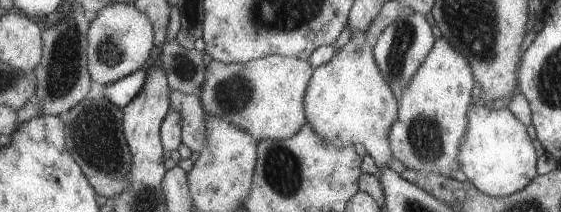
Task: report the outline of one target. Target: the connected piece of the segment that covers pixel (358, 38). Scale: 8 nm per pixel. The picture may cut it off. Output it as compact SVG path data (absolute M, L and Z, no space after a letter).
M363 32L352 33L329 61L312 71L305 93L305 117L320 138L336 147L363 145L376 163L377 175L387 169L387 162L393 158L389 131L398 117L398 104L374 60L373 47L365 43L364 36Z

